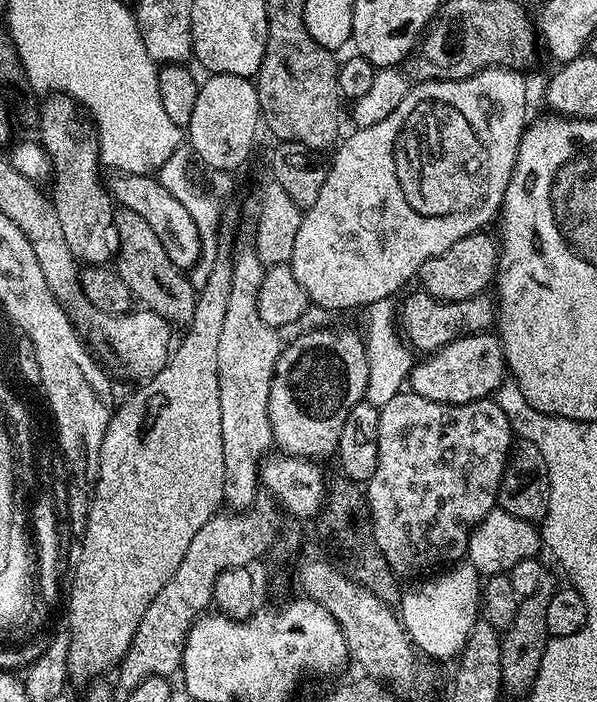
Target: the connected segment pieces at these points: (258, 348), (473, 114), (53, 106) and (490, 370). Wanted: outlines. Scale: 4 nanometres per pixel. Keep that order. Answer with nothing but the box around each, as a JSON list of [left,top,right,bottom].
[[218,247,282,510],[290,66,530,310],[38,94,120,265],[407,331,506,404]]

